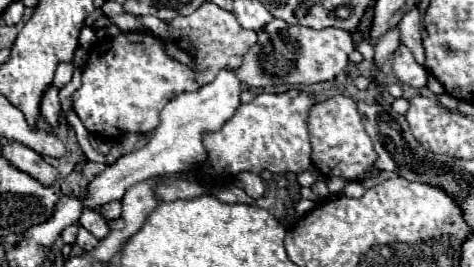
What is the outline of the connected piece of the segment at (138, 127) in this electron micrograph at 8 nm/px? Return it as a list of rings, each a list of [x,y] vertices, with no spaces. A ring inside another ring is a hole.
[[[121,32],[115,38],[95,44],[83,70],[83,84],[73,94],[73,110],[85,128],[115,142],[125,134],[145,134],[157,128],[161,108],[181,92],[199,88],[195,72],[165,52],[163,40],[149,32]]]

